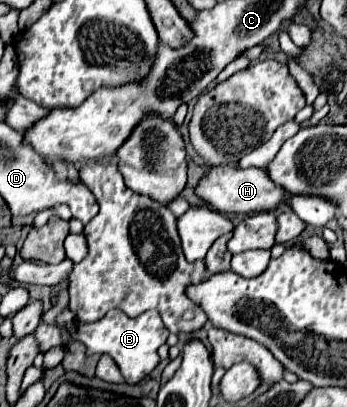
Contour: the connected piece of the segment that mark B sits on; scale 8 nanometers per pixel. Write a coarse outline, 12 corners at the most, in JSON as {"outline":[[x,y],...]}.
{"outline":[[64,309],[34,331],[42,353],[62,327],[88,355],[108,353],[128,383],[160,363],[170,331],[156,311],[108,311],[80,323]]}

